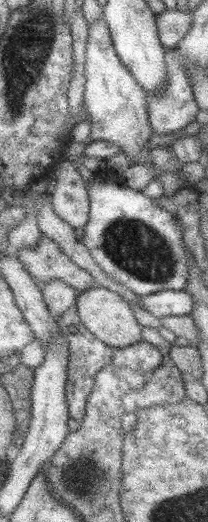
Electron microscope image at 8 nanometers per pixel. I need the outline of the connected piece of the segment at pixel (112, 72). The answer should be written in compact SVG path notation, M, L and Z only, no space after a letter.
M99 18L93 24L88 25L86 49L84 49L84 93L83 104L86 107L86 113L90 117L90 135L87 142L94 140L104 140L115 144L121 152L123 152L133 162L133 164L153 164L149 159L151 152L148 140L152 132L148 126L148 103L147 96L140 86L136 85L136 81L132 79L132 75L128 73L126 67L118 61L116 51L112 46L108 27L106 23Z

